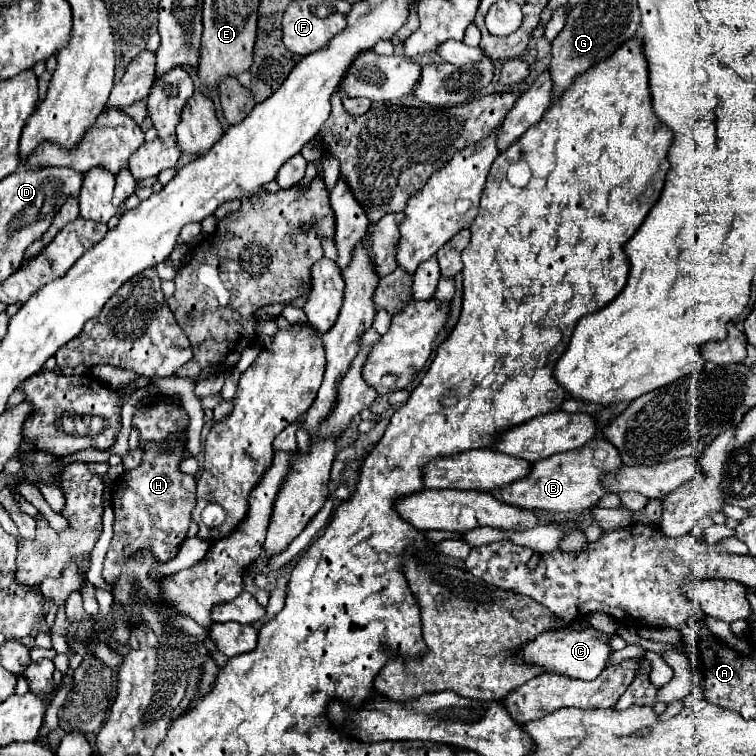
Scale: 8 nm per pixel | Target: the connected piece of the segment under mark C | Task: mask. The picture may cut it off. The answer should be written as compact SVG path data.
M595 628L553 630L553 632L539 634L531 644L525 644L525 648L521 650L521 658L529 660L529 664L543 666L547 672L565 674L565 676L579 678L579 680L593 680L609 664L609 658L613 652L613 648L611 648L613 636L615 634L607 634L607 632L601 632Z

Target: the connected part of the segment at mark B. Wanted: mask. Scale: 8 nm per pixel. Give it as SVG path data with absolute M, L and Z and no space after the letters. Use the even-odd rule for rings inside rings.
M591 440L589 444L553 454L545 460L539 460L533 464L531 474L511 486L505 486L501 490L493 490L491 494L507 504L519 506L519 508L533 508L533 510L549 510L549 512L583 512L585 508L593 508L603 496L607 496L605 488L601 488L601 476L605 472L615 472L621 468L623 462L619 458L617 448L609 444L609 440Z

